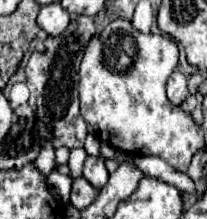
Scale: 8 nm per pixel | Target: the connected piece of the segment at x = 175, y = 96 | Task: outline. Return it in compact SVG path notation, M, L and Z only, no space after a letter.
M174 70L174 74L168 80L168 100L174 106L180 106L188 96L190 92L186 88L186 76L180 70Z

